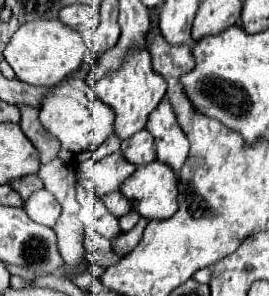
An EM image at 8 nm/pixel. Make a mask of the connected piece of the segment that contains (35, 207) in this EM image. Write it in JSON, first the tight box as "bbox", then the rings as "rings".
{"bbox":[23,189,61,227],"rings":[[[47,189],[35,191],[35,193],[25,201],[25,207],[23,207],[23,209],[27,211],[27,215],[29,215],[33,221],[37,221],[37,223],[41,223],[41,225],[47,225],[47,227],[53,227],[55,221],[57,221],[57,217],[59,217],[59,213],[61,213],[59,203],[55,201],[55,197],[53,197]]]}

